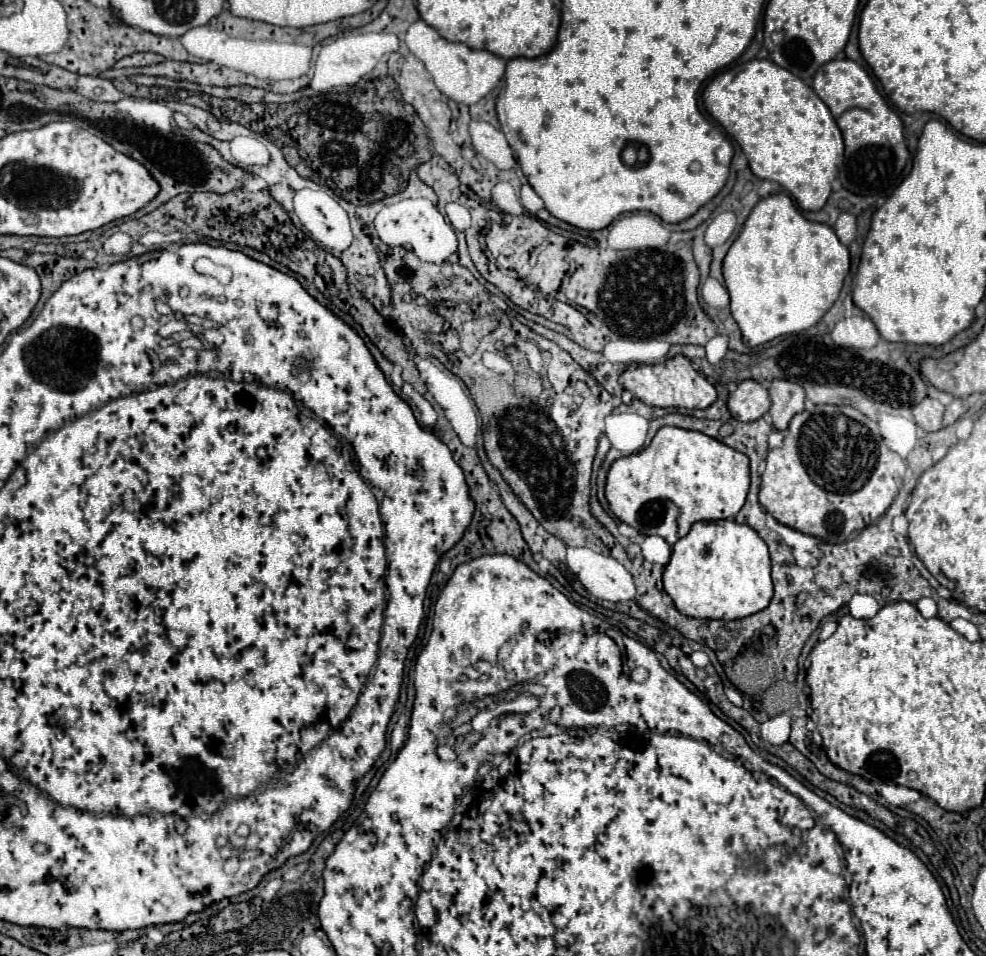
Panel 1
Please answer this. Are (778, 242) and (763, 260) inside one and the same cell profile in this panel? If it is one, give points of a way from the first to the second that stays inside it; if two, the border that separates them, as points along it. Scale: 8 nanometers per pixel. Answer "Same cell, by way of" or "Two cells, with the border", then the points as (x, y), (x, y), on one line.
Same cell, by way of (770, 251)

